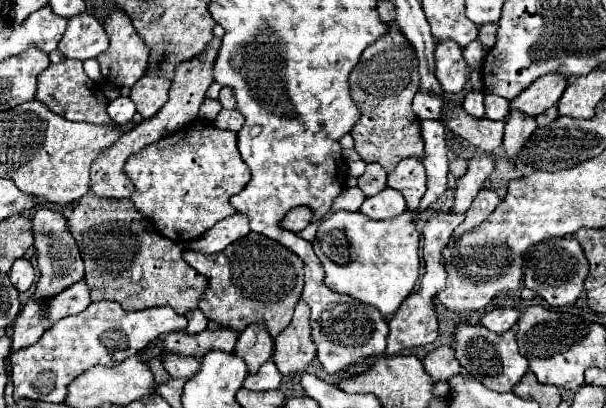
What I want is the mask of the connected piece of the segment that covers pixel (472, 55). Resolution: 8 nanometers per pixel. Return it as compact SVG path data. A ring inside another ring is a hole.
M478 39L472 41L472 43L468 43L468 45L464 47L464 59L466 59L468 67L472 67L472 69L480 69L480 67L482 67L484 55L486 55L486 51L482 49L482 45L480 45Z

